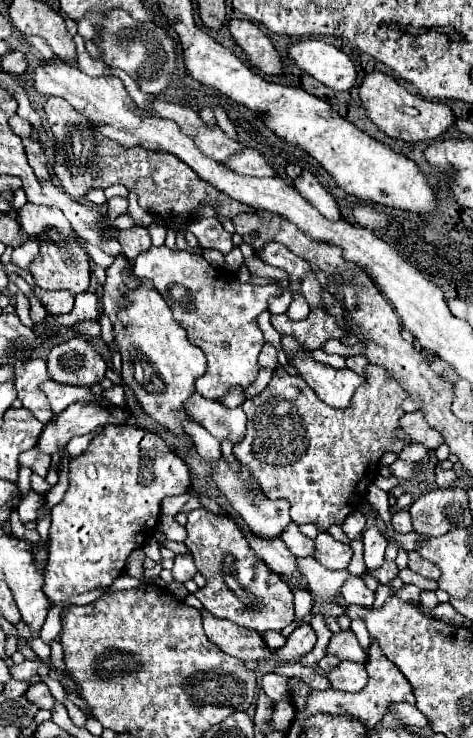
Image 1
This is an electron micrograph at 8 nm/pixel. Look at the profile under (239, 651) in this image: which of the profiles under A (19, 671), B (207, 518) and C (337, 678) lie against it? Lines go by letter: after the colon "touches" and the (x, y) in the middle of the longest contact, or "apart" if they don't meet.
A: apart
B: touches (232, 621)
C: apart

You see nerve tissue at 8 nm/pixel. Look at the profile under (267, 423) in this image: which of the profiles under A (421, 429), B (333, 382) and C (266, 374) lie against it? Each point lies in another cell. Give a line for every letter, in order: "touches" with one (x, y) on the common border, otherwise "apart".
A: touches (400, 420)
B: touches (324, 401)
C: touches (263, 388)

